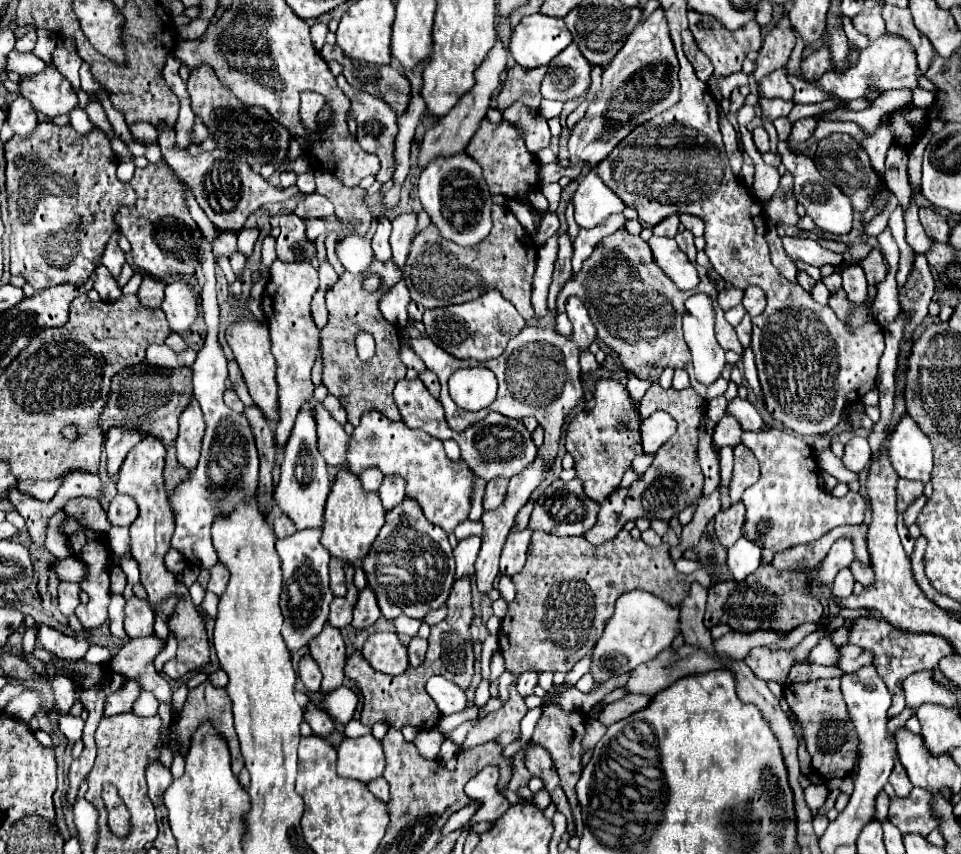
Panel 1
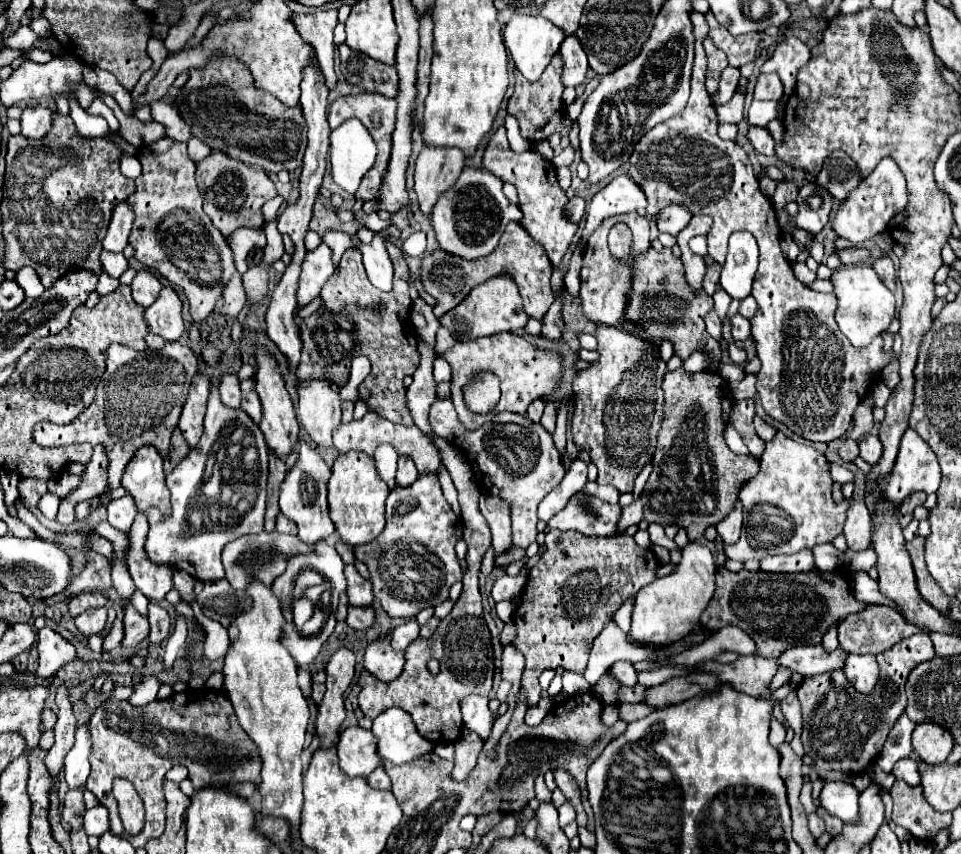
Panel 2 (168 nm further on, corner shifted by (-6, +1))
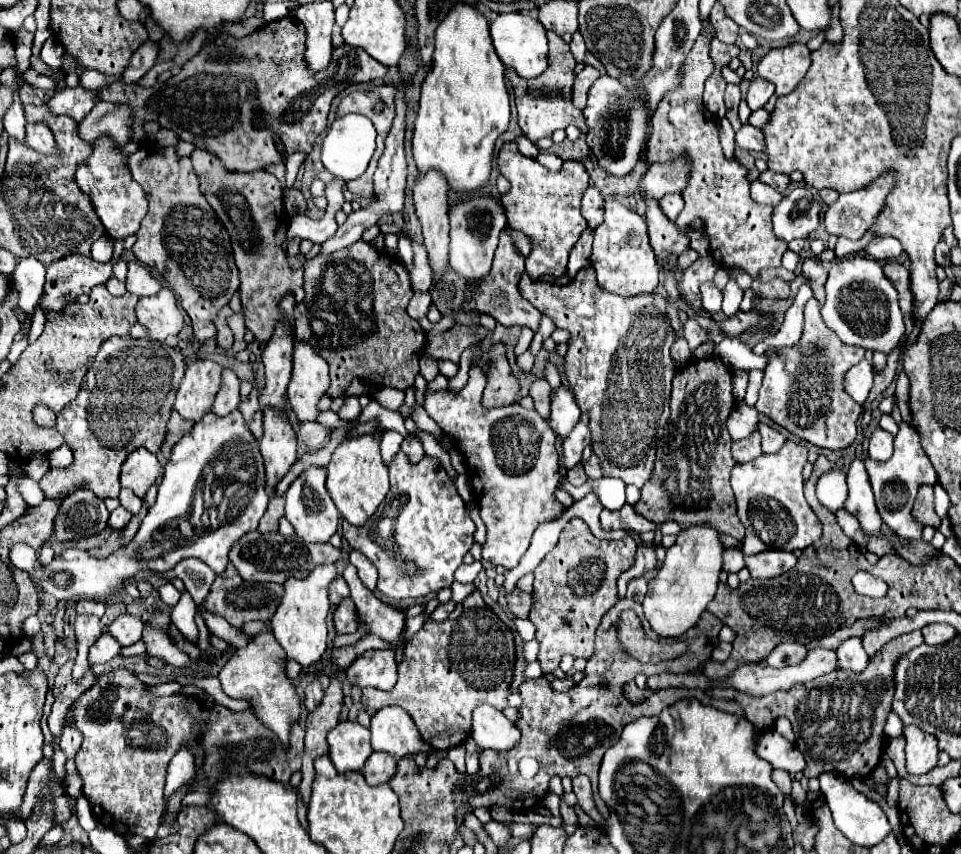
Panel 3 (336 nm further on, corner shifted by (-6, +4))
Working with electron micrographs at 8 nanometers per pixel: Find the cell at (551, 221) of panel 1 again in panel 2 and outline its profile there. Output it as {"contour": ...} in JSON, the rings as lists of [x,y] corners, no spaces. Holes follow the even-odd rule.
{"contour":[[[580,197],[570,199],[566,205],[566,217],[572,219],[572,223],[580,223],[580,219],[584,217],[584,207],[586,207],[584,199],[580,199]]]}

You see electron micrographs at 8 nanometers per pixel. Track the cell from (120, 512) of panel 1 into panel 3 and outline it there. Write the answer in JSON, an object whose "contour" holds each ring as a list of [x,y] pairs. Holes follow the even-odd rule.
{"contour":[[[116,508],[112,514],[110,514],[110,520],[108,520],[108,524],[110,524],[110,528],[112,530],[120,530],[120,528],[124,528],[128,522],[130,522],[130,518],[132,518],[132,514],[126,510],[126,508]]]}

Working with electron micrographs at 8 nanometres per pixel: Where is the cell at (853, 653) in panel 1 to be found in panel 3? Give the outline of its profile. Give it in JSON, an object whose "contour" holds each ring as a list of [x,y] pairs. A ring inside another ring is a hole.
{"contour":[[[782,642],[778,644],[770,656],[764,660],[766,666],[772,668],[784,668],[784,666],[792,666],[792,664],[800,664],[806,658],[806,646],[798,644],[798,642]]]}

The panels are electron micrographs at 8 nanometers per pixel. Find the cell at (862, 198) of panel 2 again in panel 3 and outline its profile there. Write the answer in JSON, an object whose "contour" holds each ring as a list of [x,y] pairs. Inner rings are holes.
{"contour":[[[888,172],[862,190],[840,194],[840,198],[830,204],[824,214],[828,234],[846,236],[850,240],[862,238],[884,208],[886,196],[892,192],[892,182],[894,174]]]}

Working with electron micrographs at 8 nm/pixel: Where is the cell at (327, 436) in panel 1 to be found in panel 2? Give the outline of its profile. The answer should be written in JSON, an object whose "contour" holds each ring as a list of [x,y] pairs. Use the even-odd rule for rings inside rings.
{"contour":[[[302,381],[298,383],[300,405],[298,405],[298,421],[304,425],[308,435],[320,447],[332,447],[332,431],[340,425],[340,397],[334,389],[330,389],[330,381]]]}

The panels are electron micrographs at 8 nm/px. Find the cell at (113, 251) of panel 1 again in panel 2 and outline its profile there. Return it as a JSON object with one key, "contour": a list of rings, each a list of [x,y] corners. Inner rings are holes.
{"contour":[[[120,203],[114,207],[112,213],[112,221],[108,227],[108,233],[102,241],[102,247],[110,253],[122,253],[124,247],[128,245],[128,235],[132,229],[132,221],[134,221],[134,213],[132,207],[126,203]]]}

